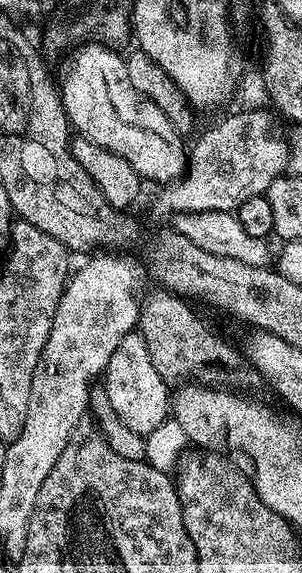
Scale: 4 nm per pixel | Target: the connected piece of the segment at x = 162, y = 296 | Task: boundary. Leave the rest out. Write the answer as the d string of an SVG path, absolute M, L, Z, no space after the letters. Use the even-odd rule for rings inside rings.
M156 288L140 304L138 333L150 348L150 360L158 368L158 376L169 384L199 384L223 388L233 392L248 392L262 386L258 371L252 367L239 349L224 338L219 338L191 310L179 294ZM176 382L176 383L175 383Z

